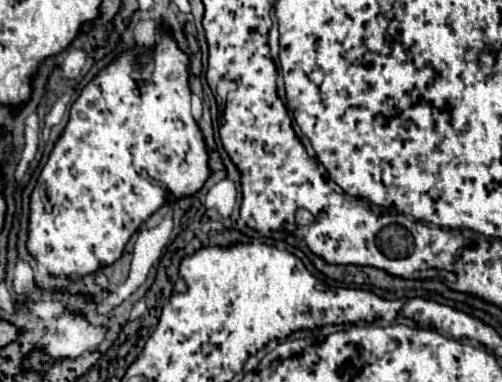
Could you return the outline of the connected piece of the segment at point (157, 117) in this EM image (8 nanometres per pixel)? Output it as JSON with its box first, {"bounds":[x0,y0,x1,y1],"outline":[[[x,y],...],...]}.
{"bounds":[27,33,209,275],"outline":[[[159,33],[155,55],[151,57],[149,81],[137,83],[133,75],[133,69],[137,69],[133,65],[135,53],[139,53],[139,49],[123,53],[109,69],[101,71],[73,103],[69,123],[39,177],[39,181],[47,183],[51,211],[43,203],[37,203],[35,193],[31,197],[27,247],[37,263],[53,275],[83,275],[111,265],[121,257],[129,237],[149,215],[165,201],[197,193],[209,177],[209,155],[189,105],[189,57],[179,51],[169,33]]]}

